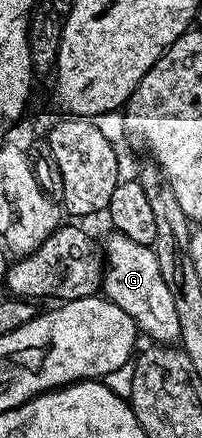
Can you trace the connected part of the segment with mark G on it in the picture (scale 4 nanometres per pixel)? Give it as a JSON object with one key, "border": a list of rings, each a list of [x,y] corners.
{"border":[[[114,233],[104,243],[104,274],[101,290],[105,298],[111,299],[138,326],[139,332],[158,345],[174,345],[179,342],[182,330],[176,317],[176,304],[172,302],[172,293],[160,277],[160,265],[156,262],[153,247],[136,245],[128,237]]]}

